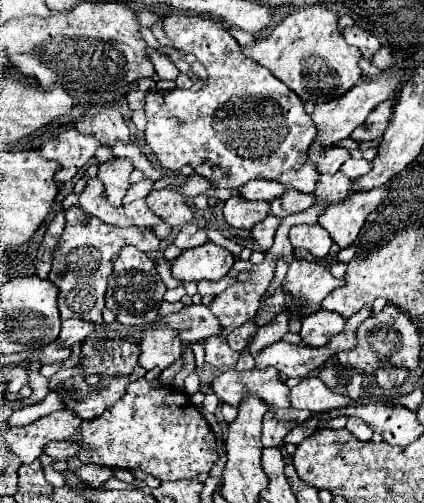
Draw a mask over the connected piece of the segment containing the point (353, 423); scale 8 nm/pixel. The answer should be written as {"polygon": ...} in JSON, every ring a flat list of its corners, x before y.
{"polygon":[[349,416,345,428,347,428,355,438,359,438,359,440,363,440,363,442,371,440,371,436,373,436,373,432,369,430,369,426,367,426,361,418,355,418,355,416]]}

